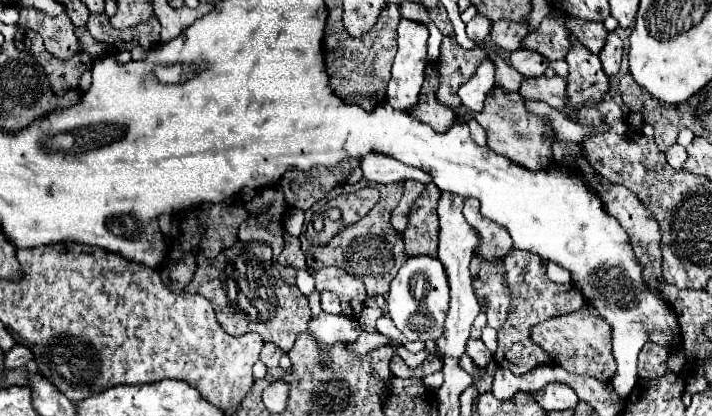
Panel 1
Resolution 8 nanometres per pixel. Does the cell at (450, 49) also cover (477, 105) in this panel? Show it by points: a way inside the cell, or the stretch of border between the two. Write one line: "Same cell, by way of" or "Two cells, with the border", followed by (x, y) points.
Two cells, with the border (463, 106), (463, 102), (461, 101), (461, 98), (458, 94), (459, 87), (462, 87), (475, 74), (477, 67), (479, 67), (479, 65), (488, 58)

